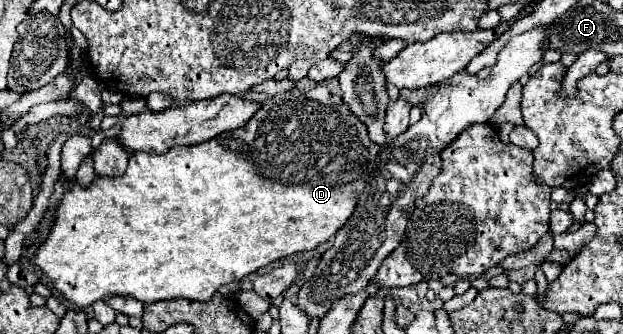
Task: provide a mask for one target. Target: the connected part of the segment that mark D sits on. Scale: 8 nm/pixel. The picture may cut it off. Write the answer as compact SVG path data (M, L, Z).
M315 86L309 92L301 92L297 88L291 88L289 92L275 94L273 98L263 102L263 108L249 120L247 126L223 132L209 142L195 144L195 146L173 146L165 154L149 154L149 152L133 152L129 156L129 166L125 174L117 178L109 176L95 176L95 180L89 186L79 186L77 180L67 180L69 190L63 194L61 202L55 208L55 222L49 230L49 236L45 242L37 248L35 256L31 258L31 264L41 268L41 272L47 276L49 286L61 294L65 300L73 302L79 308L93 306L99 300L107 300L111 296L131 296L145 304L159 302L159 300L175 300L175 298L187 298L187 300L199 300L207 302L223 284L241 280L243 276L267 266L273 260L279 260L289 254L313 250L317 244L327 242L331 236L337 234L337 230L347 222L347 218L353 214L355 202L359 194L365 188L365 178L369 170L373 168L373 160L377 156L379 148L369 142L369 136L365 132L365 126L349 114L349 106L339 98L329 94L325 86Z

